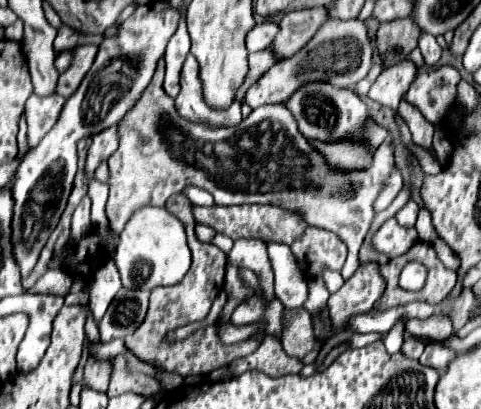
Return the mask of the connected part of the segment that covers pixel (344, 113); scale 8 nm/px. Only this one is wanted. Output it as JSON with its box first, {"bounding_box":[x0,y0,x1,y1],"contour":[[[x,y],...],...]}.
{"bounding_box":[285,84,387,154],"contour":[[[307,84],[299,88],[285,106],[293,112],[305,138],[313,142],[365,142],[373,154],[387,136],[387,128],[371,118],[365,102],[355,96],[353,90],[337,90],[329,88],[329,84]]]}

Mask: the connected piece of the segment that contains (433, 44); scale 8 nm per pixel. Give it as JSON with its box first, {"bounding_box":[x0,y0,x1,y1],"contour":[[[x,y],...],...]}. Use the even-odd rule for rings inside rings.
{"bounding_box":[419,34,441,68],"contour":[[[421,34],[421,40],[419,40],[419,50],[423,54],[423,60],[425,60],[425,66],[429,68],[435,68],[439,58],[441,58],[441,48],[435,40],[435,36],[425,36]]]}

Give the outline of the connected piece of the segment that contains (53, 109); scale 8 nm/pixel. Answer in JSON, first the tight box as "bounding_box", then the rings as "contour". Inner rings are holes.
{"bounding_box":[25,94,65,152],"contour":[[[33,94],[27,100],[25,116],[27,116],[27,152],[33,150],[41,142],[41,138],[53,128],[57,122],[57,116],[65,104],[65,98],[59,94],[53,96],[37,96]]]}

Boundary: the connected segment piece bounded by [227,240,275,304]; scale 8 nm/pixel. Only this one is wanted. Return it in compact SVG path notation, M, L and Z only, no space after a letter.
M235 240L231 254L227 256L231 264L237 264L241 268L249 268L259 276L259 286L263 290L263 300L269 304L273 294L273 268L265 252L263 240Z

